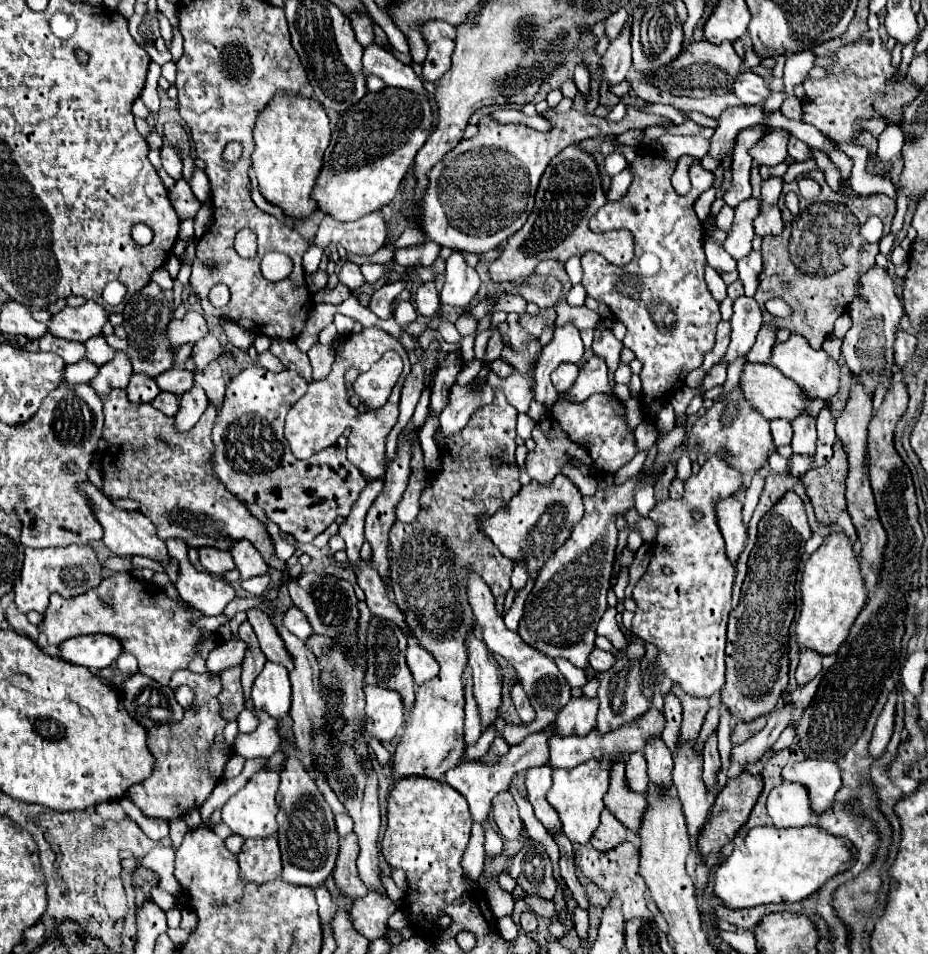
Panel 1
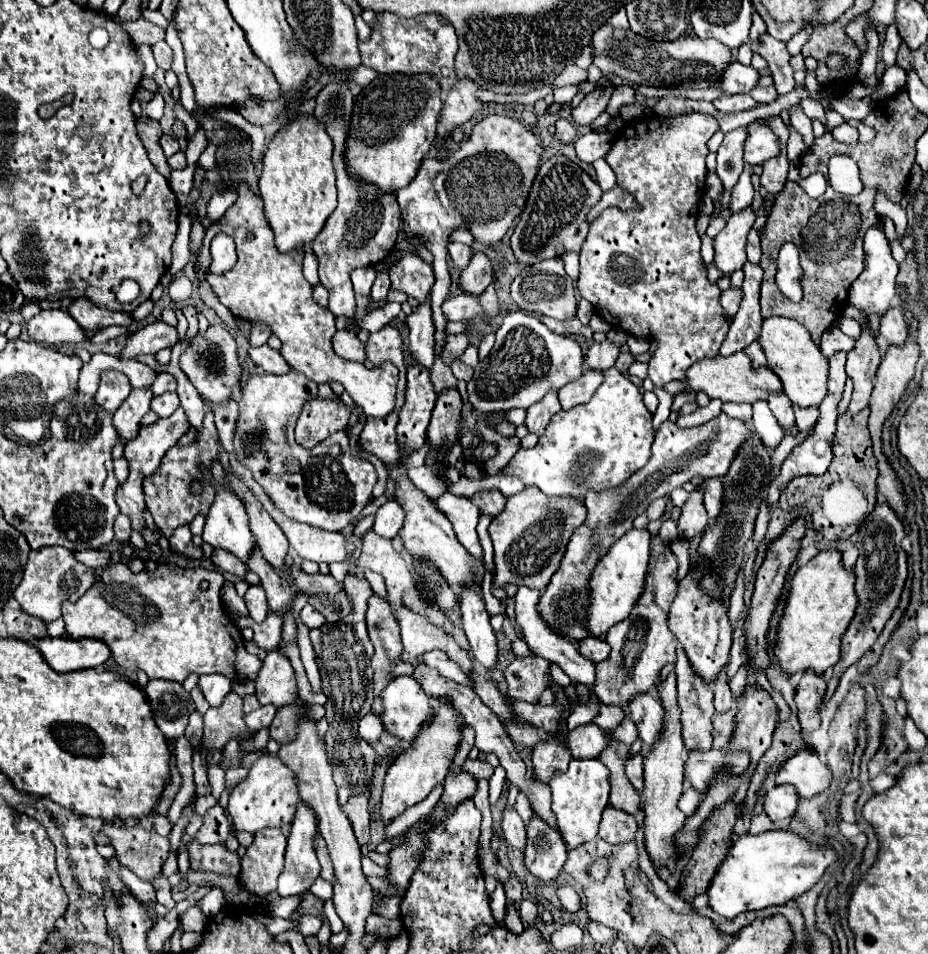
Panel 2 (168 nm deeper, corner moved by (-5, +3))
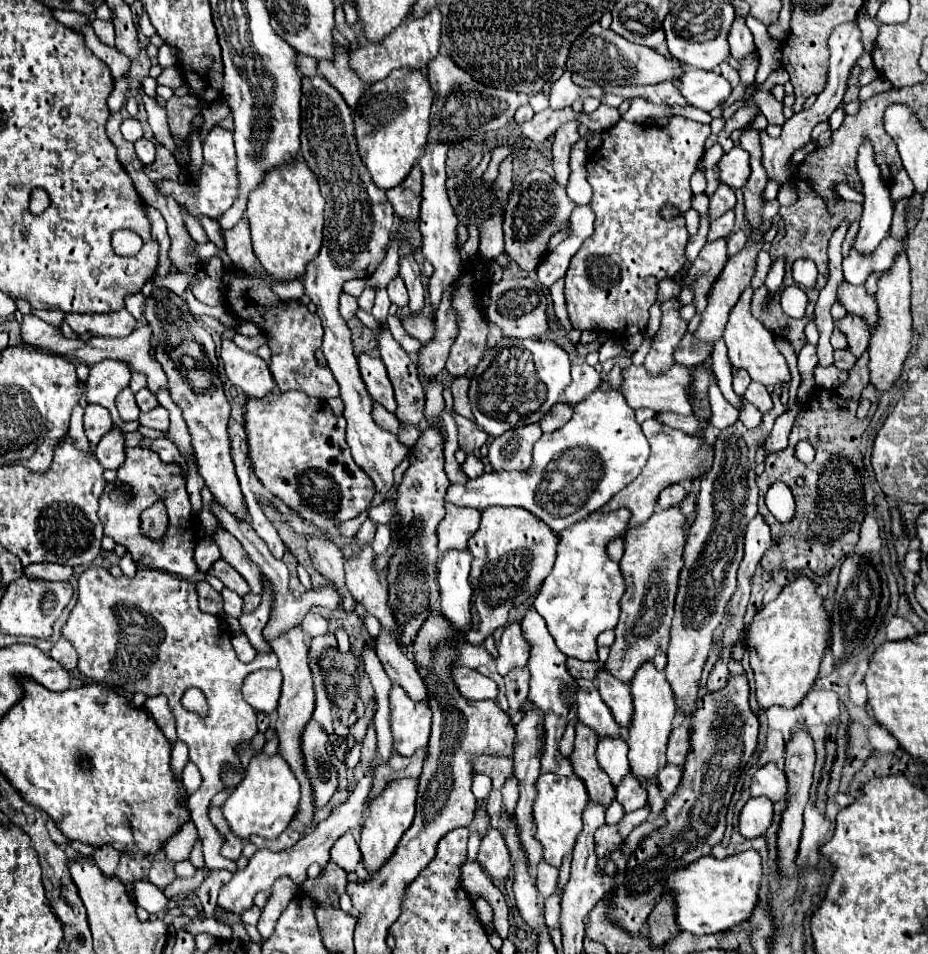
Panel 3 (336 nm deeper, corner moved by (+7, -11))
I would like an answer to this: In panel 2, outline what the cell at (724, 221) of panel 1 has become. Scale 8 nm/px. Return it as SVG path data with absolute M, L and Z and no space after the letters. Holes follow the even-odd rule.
M748 126L744 128L736 128L732 132L728 132L724 136L724 142L718 148L718 166L716 172L722 180L724 194L722 196L722 204L728 208L730 203L730 194L734 188L734 184L738 182L738 176L742 172L744 166L744 140L748 136Z

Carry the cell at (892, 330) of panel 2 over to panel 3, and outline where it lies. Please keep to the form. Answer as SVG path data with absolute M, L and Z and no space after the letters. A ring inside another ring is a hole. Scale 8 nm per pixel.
M842 282L838 286L838 302L852 314L858 314L868 320L870 326L876 326L878 320L878 308L874 296L866 292L864 286L852 286L848 282Z

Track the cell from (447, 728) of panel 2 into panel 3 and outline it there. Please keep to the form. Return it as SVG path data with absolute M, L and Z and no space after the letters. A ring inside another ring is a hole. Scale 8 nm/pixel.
M394 780L380 796L376 796L366 812L366 820L362 826L362 836L360 836L360 852L362 852L362 862L368 874L376 874L384 862L394 854L400 838L404 832L410 828L414 820L414 808L416 808L416 786L418 780Z

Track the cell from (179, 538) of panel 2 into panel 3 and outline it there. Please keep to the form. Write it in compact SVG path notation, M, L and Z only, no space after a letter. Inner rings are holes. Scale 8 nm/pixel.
M126 448L126 462L118 468L116 482L106 484L100 496L98 518L104 526L104 536L110 536L116 544L126 546L132 558L146 566L190 578L198 572L194 562L194 534L198 528L198 518L192 516L192 504L186 492L186 480L176 464L164 464L156 452L150 448ZM162 502L168 514L168 530L160 540L150 540L140 530L140 514L152 504Z

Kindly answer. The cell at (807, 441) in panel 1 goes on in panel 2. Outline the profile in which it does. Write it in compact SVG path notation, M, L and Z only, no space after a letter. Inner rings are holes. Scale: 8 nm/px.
M772 316L764 320L758 342L762 344L766 352L766 358L768 358L766 364L782 380L784 394L790 398L790 402L800 408L820 406L820 402L824 400L828 392L828 386L826 386L828 384L828 358L812 342L812 338L808 336L808 330L796 320L788 320L784 316Z

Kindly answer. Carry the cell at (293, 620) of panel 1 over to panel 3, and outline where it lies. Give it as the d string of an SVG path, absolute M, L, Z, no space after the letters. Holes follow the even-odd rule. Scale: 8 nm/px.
M308 612L302 620L302 630L306 636L314 638L314 636L324 636L328 634L328 620L322 618L320 614L316 612Z

